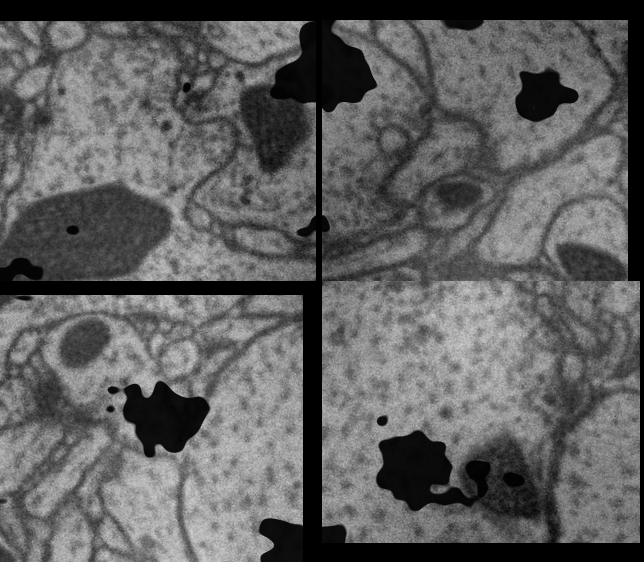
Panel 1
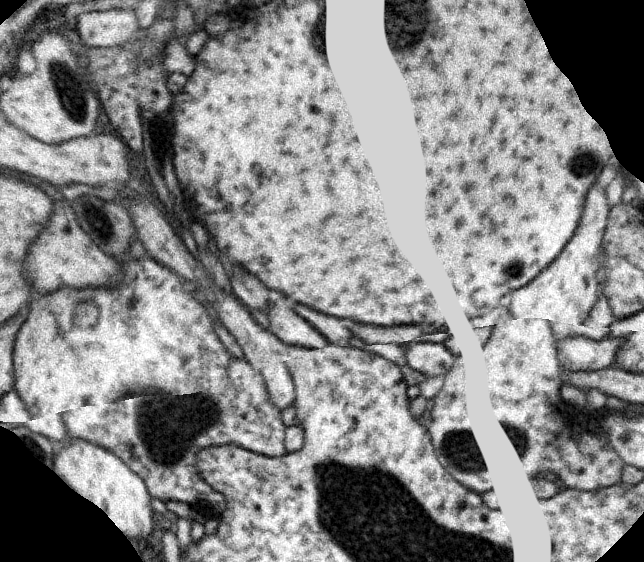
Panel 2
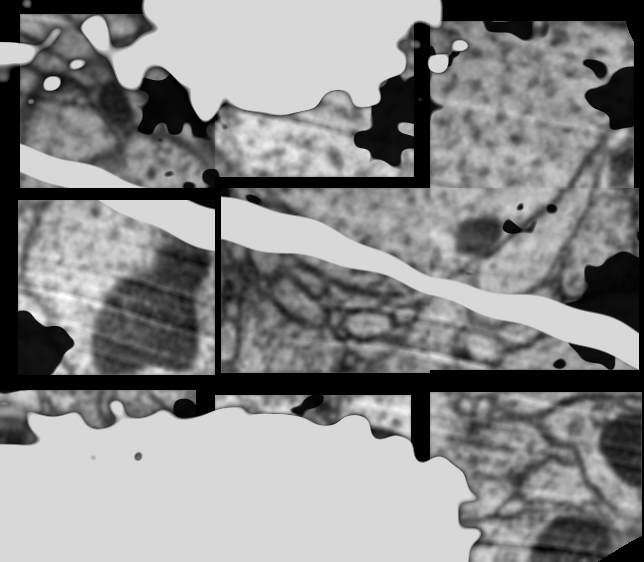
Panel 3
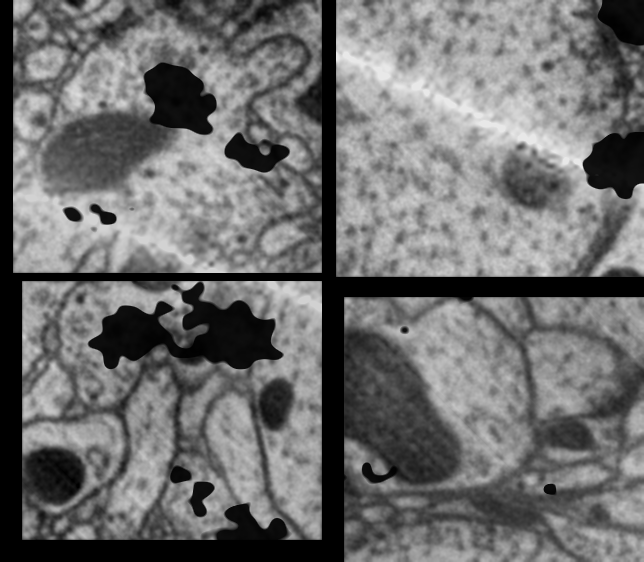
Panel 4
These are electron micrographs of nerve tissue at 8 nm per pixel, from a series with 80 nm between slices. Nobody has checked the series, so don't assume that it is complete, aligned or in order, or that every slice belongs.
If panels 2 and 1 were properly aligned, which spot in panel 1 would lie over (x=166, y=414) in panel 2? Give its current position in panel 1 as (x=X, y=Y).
(x=294, y=128)

